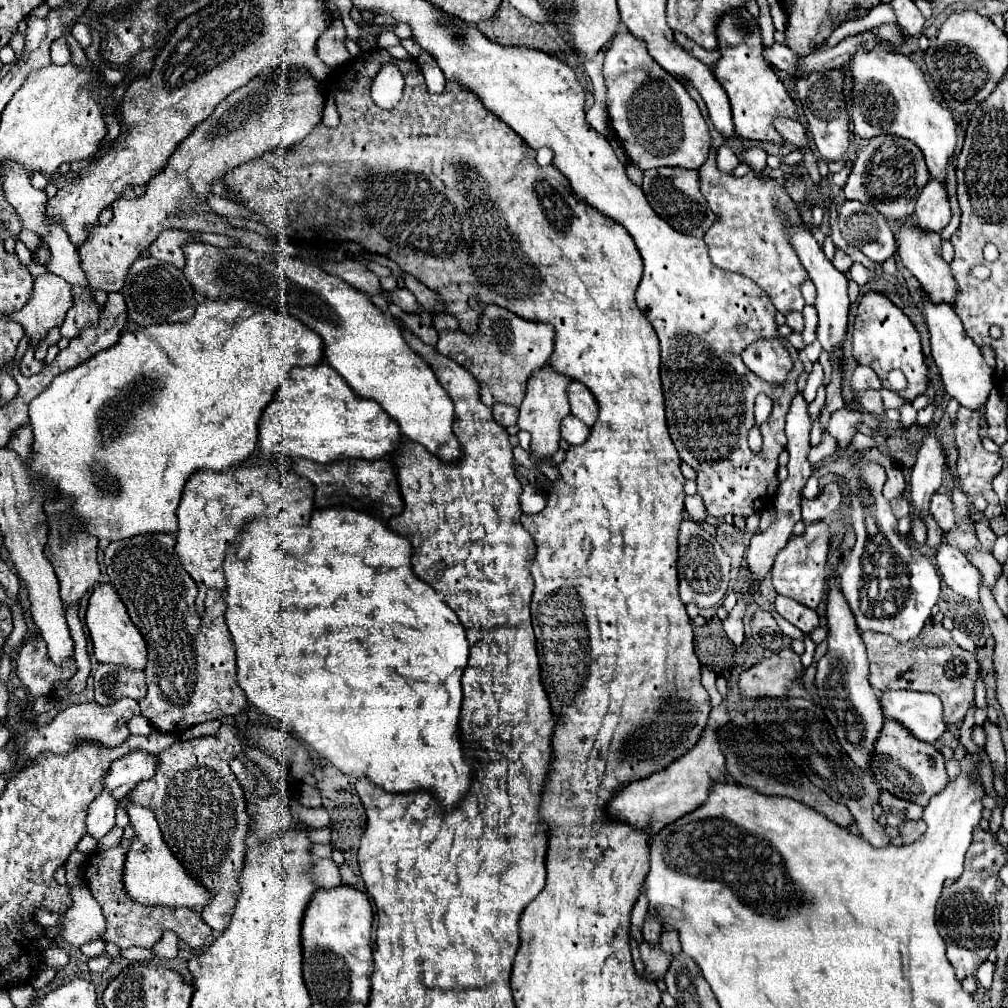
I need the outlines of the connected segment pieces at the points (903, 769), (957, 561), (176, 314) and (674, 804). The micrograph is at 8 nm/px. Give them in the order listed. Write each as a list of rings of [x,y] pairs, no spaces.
[[[884,719],[878,741],[874,743],[874,757],[884,757],[870,761],[870,773],[878,787],[920,807],[926,807],[930,797],[942,791],[942,787],[946,787],[948,783],[942,753],[934,745],[916,739],[902,723],[894,719]]]
[[[942,545],[936,555],[938,573],[942,581],[960,597],[968,601],[980,601],[982,575],[980,571],[966,559],[966,555],[950,545]]]
[[[140,257],[132,263],[124,289],[122,289],[126,307],[128,307],[128,321],[136,325],[154,325],[154,323],[178,323],[186,321],[194,315],[196,301],[190,283],[184,279],[182,271],[174,265],[158,263],[150,257]]]
[[[706,727],[706,731],[702,731],[700,741],[692,747],[692,751],[688,751],[686,755],[682,755],[662,771],[650,775],[648,779],[642,779],[624,787],[622,793],[618,793],[610,801],[608,811],[616,819],[632,823],[634,827],[646,827],[650,833],[658,833],[666,825],[684,817],[688,811],[694,811],[700,805],[704,805],[712,785],[724,783],[724,781],[726,781],[726,759],[720,751],[718,731],[712,727]]]

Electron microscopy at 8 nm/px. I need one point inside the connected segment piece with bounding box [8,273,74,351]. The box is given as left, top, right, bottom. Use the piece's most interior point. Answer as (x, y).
(51, 298)

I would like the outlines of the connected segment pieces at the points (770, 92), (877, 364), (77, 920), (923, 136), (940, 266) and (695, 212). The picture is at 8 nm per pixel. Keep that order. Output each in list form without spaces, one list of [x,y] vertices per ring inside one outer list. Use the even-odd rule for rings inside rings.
[[[738,9],[722,17],[718,25],[718,49],[722,57],[714,65],[714,77],[728,93],[736,135],[750,141],[768,141],[782,145],[784,139],[774,129],[774,117],[798,119],[796,105],[770,63],[766,63],[766,59],[762,57],[760,29],[746,9]]]
[[[872,291],[862,297],[862,301],[858,305],[858,315],[854,319],[852,351],[854,351],[856,361],[860,365],[872,367],[876,371],[876,375],[880,377],[880,381],[884,383],[884,387],[888,387],[888,389],[890,389],[888,373],[892,369],[900,369],[906,375],[908,385],[896,393],[900,397],[904,397],[906,401],[912,401],[914,397],[926,393],[926,389],[930,385],[930,377],[928,377],[928,367],[924,363],[920,335],[914,329],[914,325],[910,323],[910,319],[896,305],[892,305],[882,293]]]
[[[86,885],[70,887],[70,897],[74,903],[64,913],[56,937],[60,937],[66,945],[72,947],[78,947],[86,941],[100,939],[100,933],[106,929],[106,923],[88,887]]]
[[[878,47],[870,53],[858,51],[848,65],[854,77],[852,125],[862,139],[872,139],[884,133],[910,139],[920,147],[930,179],[946,185],[946,167],[956,149],[956,121],[954,115],[942,107],[926,83],[924,73],[914,61],[888,47]]]
[[[904,227],[896,233],[896,243],[898,243],[898,253],[904,263],[904,267],[920,281],[922,289],[930,297],[932,303],[948,303],[954,305],[958,285],[954,281],[954,275],[950,271],[950,265],[942,259],[942,247],[940,247],[940,235],[922,235],[918,227]]]
[[[658,167],[644,171],[644,183],[642,191],[652,205],[652,209],[676,231],[684,235],[704,237],[704,233],[714,223],[714,213],[710,211],[704,195],[698,187],[698,171],[680,171],[680,167]]]

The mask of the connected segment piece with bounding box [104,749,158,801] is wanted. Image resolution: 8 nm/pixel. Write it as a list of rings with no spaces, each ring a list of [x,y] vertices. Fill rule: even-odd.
[[[132,751],[122,759],[116,759],[106,775],[104,789],[112,791],[112,795],[120,801],[126,797],[140,781],[152,779],[158,769],[158,757],[146,751]]]

